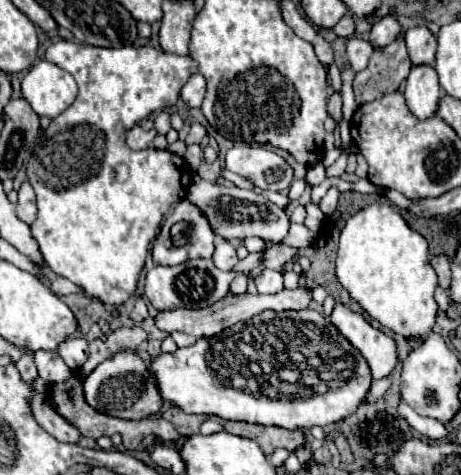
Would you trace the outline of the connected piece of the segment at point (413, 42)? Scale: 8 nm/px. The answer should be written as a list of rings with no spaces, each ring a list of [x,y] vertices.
[[[426,27],[408,29],[404,35],[410,63],[416,65],[432,65],[436,57],[436,37]]]

